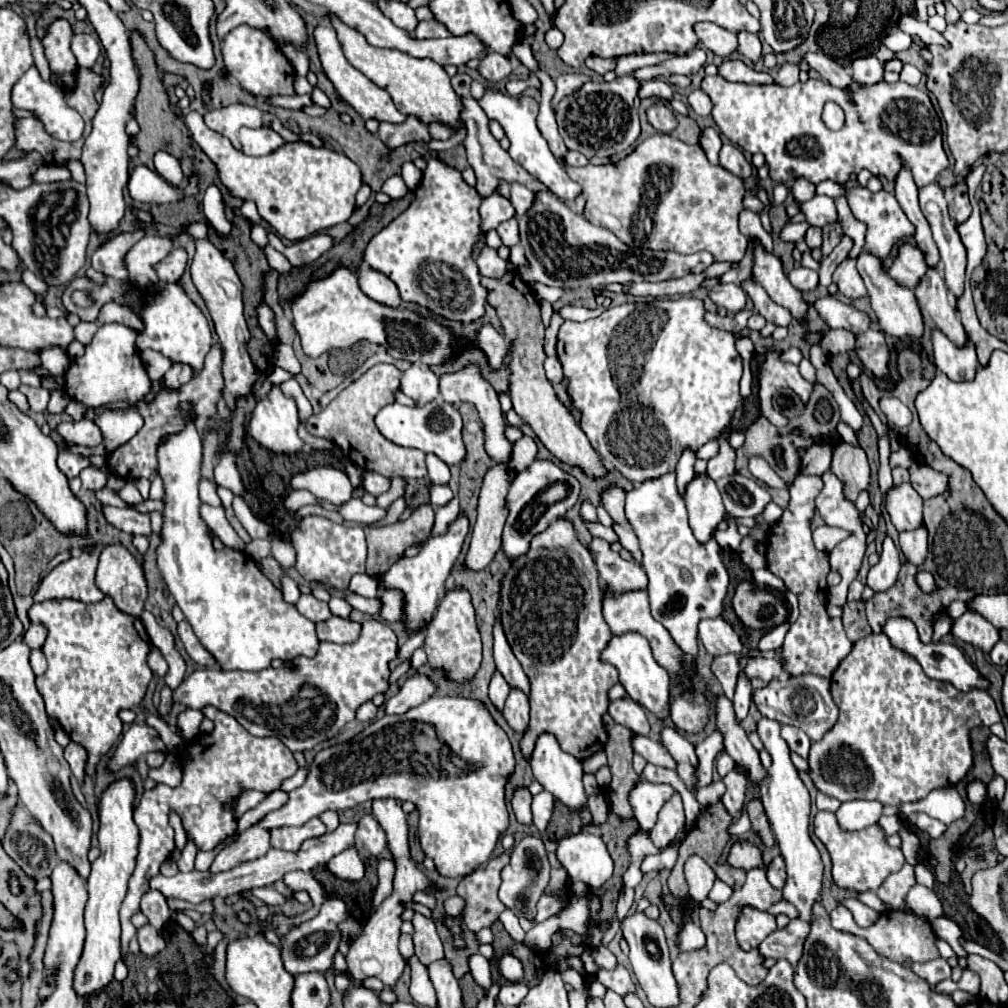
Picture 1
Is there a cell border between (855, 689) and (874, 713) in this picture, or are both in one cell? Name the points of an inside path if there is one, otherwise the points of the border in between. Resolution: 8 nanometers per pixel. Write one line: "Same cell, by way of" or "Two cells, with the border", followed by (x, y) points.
Same cell, by way of (860, 703)

